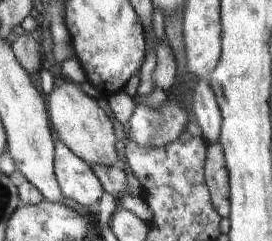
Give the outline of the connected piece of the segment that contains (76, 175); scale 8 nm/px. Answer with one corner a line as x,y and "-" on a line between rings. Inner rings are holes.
60,139
56,141
56,145
56,177
62,195
76,201
82,207
96,208
105,192
101,181
93,169
80,156
74,155

